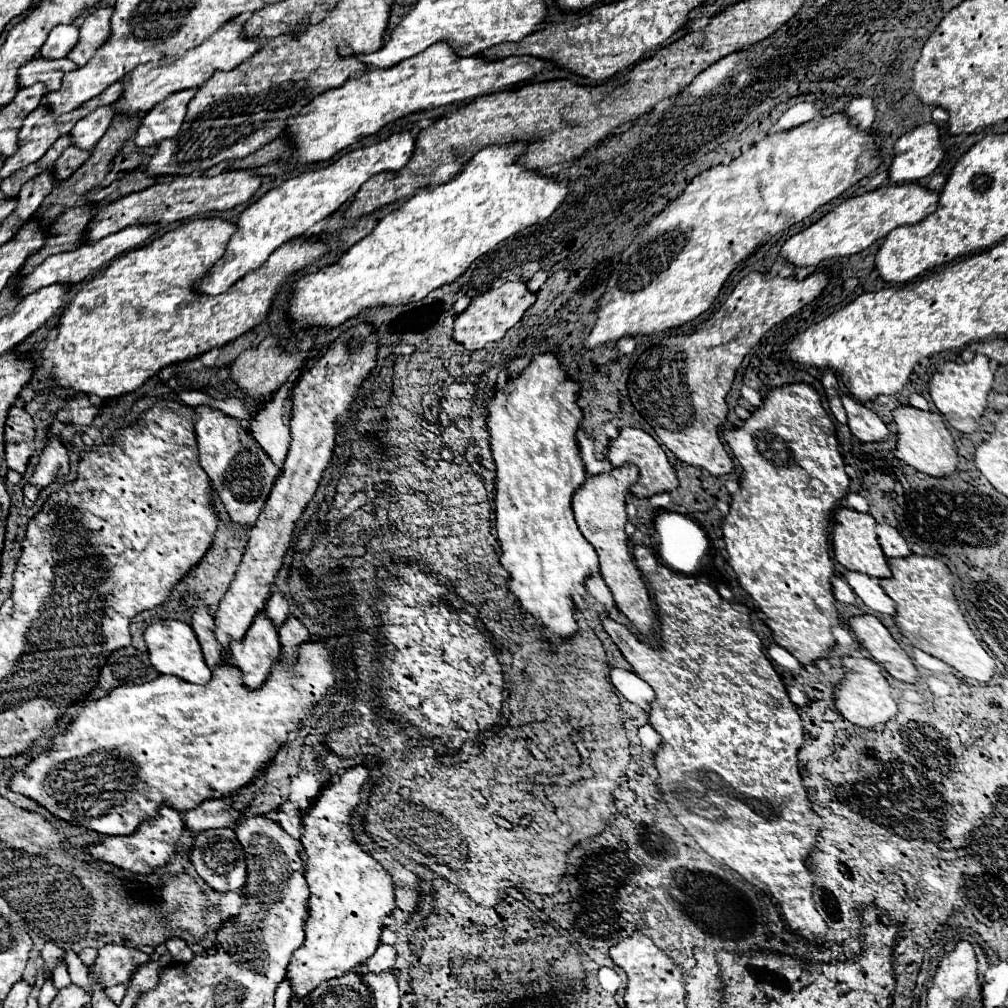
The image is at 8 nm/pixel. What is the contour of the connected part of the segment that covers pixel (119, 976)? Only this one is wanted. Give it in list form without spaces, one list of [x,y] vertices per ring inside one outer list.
[[[103,946],[89,972],[95,972],[103,986],[125,984],[125,976],[133,976],[133,970],[141,966],[141,950],[123,946]]]

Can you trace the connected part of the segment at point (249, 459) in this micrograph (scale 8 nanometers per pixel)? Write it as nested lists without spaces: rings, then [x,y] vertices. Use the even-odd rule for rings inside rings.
[[[197,406],[195,412],[199,414],[195,432],[201,468],[207,472],[211,486],[225,504],[231,520],[249,528],[259,518],[259,512],[275,484],[275,476],[279,476],[279,468],[271,462],[265,450],[255,442],[255,438],[239,420],[233,420],[209,406]]]

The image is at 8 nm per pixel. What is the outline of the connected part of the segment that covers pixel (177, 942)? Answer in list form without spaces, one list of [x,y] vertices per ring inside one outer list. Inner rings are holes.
[[[171,938],[171,940],[167,940],[165,944],[167,944],[169,952],[173,954],[175,962],[183,964],[183,962],[189,962],[189,960],[193,958],[193,952],[191,952],[191,948],[187,946],[185,940],[181,940],[181,938]]]

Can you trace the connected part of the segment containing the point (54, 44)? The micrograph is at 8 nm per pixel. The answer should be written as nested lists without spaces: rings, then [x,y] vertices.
[[[67,24],[67,26],[57,26],[53,28],[53,32],[49,34],[47,42],[43,44],[41,48],[41,56],[45,60],[57,60],[57,58],[65,58],[71,48],[77,44],[77,38],[79,38],[79,30],[77,26],[73,24]]]

